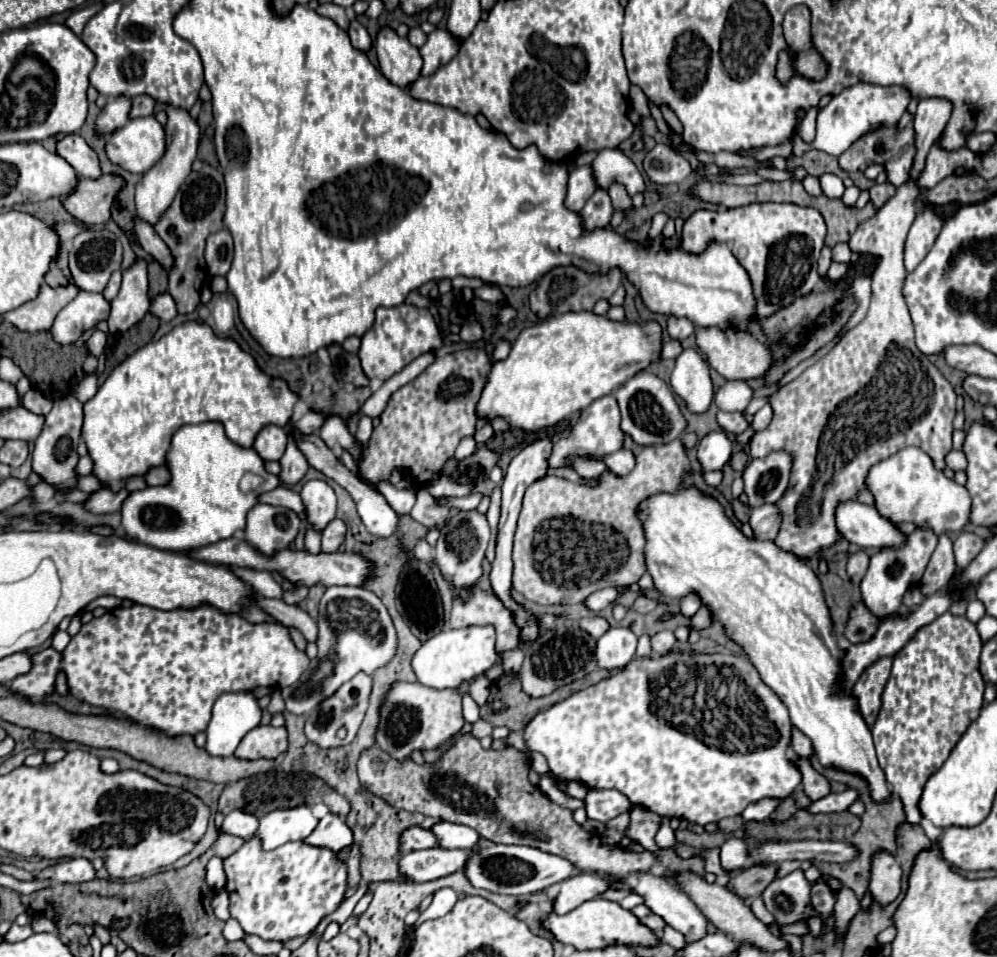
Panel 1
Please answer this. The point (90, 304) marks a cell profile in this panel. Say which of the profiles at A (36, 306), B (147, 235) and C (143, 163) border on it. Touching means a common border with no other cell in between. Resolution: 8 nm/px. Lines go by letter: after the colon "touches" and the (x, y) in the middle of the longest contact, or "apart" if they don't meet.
A: touches (62, 309)
B: apart
C: apart

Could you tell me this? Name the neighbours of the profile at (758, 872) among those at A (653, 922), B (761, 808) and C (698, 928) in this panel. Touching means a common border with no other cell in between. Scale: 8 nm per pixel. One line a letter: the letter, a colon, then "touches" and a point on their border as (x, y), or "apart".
A: apart
B: apart
C: apart

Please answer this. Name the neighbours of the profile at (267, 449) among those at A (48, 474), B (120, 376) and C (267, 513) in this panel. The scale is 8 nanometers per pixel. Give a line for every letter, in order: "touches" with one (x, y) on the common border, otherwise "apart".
A: apart
B: touches (264, 427)
C: apart

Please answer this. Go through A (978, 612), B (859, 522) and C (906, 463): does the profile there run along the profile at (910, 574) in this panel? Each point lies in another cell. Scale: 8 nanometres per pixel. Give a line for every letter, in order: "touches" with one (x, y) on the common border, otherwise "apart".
A: apart
B: touches (891, 545)
C: touches (928, 529)

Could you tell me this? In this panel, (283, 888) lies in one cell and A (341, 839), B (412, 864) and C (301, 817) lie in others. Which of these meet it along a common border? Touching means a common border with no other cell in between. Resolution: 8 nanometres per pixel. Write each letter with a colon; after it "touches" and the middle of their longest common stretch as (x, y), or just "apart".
A: touches (320, 846)
B: apart
C: touches (278, 846)

